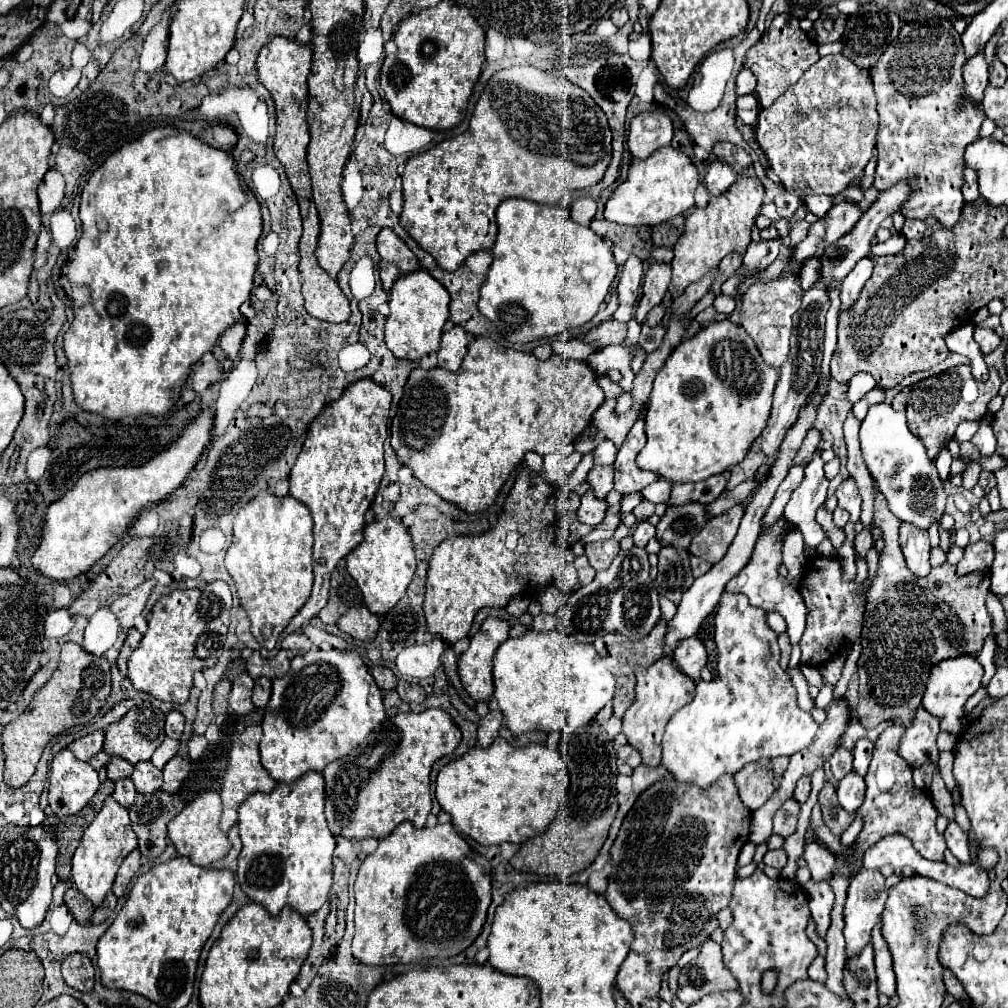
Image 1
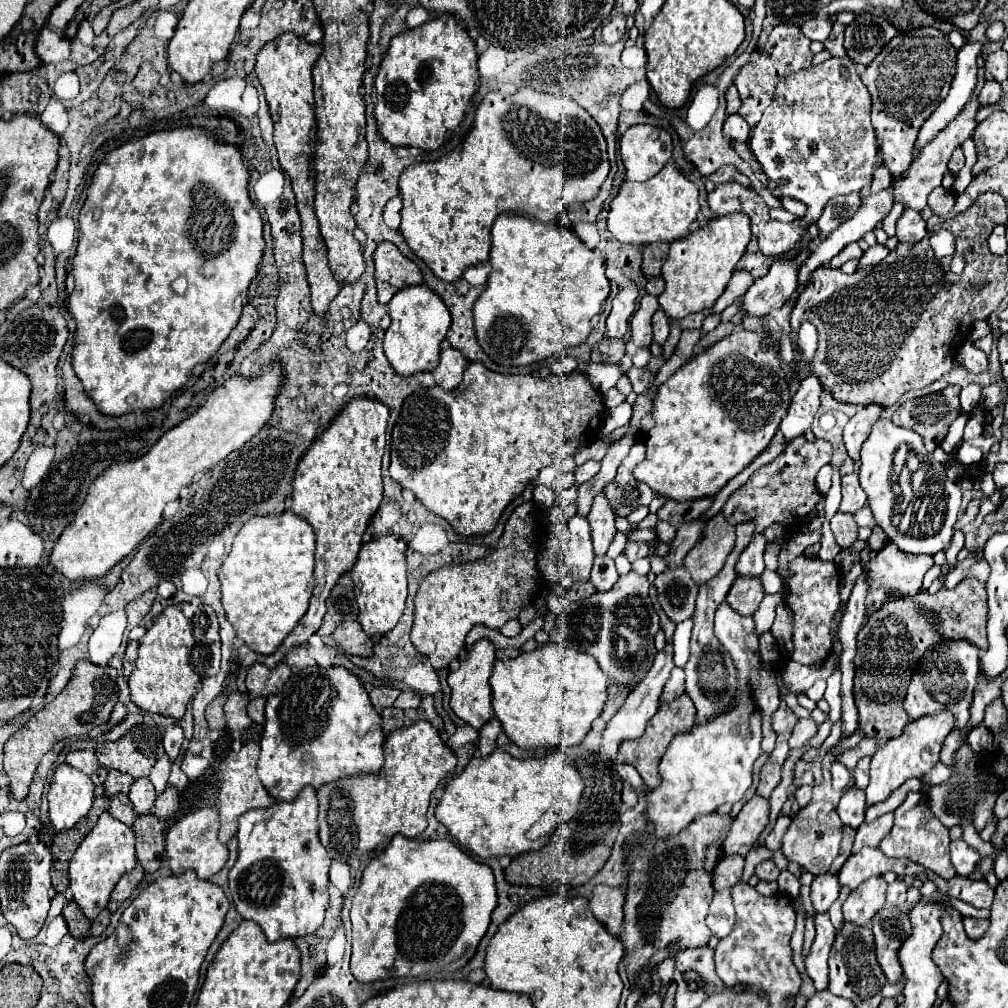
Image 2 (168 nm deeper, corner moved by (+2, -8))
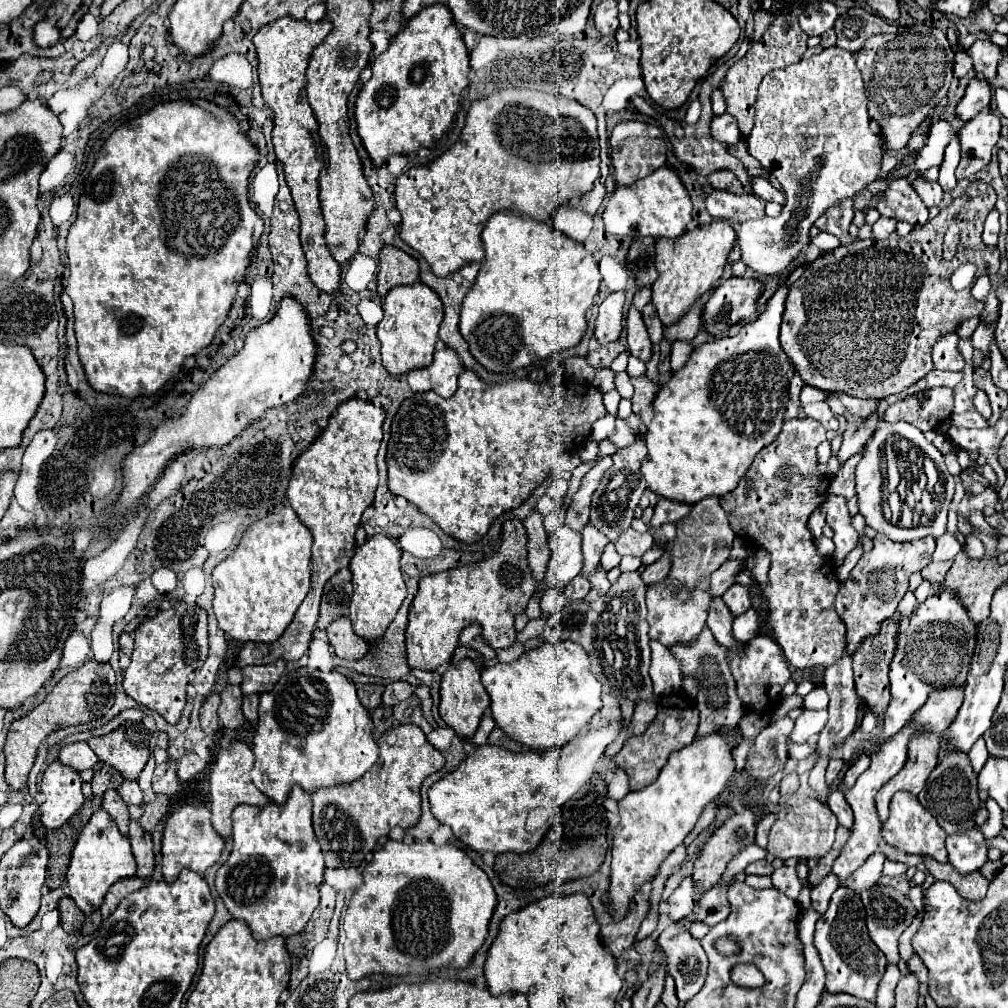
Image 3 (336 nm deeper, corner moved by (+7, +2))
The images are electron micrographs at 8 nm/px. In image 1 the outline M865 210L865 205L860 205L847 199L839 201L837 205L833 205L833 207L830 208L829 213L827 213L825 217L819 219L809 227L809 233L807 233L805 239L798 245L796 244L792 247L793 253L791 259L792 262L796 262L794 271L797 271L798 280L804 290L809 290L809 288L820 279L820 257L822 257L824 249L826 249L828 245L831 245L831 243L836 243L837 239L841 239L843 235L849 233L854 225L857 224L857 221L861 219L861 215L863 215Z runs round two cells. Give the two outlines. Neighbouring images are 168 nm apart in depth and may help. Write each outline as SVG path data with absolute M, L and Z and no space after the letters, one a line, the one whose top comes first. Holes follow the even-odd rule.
M843 199L837 205L830 208L825 217L819 219L809 227L807 237L798 245L792 247L792 262L796 262L794 271L800 268L800 264L810 257L822 257L824 249L831 243L836 243L851 231L861 215L865 212L865 205Z
M810 257L800 264L797 270L798 280L804 290L809 288L820 279L821 263L820 258Z

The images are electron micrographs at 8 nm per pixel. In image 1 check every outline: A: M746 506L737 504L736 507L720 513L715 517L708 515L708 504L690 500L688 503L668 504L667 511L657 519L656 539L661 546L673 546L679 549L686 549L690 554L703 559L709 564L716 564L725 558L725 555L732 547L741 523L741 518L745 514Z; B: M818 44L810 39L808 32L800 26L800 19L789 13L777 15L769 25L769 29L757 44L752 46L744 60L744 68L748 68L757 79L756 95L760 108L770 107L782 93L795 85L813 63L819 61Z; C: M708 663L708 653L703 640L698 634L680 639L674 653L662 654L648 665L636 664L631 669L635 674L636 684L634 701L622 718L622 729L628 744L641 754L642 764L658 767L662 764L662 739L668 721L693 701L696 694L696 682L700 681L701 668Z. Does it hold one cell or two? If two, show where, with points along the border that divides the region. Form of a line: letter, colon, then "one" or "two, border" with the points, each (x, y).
A: two, border (711, 517), (691, 540), (688, 549)
B: one
C: two, border (672, 654), (676, 664), (695, 682)

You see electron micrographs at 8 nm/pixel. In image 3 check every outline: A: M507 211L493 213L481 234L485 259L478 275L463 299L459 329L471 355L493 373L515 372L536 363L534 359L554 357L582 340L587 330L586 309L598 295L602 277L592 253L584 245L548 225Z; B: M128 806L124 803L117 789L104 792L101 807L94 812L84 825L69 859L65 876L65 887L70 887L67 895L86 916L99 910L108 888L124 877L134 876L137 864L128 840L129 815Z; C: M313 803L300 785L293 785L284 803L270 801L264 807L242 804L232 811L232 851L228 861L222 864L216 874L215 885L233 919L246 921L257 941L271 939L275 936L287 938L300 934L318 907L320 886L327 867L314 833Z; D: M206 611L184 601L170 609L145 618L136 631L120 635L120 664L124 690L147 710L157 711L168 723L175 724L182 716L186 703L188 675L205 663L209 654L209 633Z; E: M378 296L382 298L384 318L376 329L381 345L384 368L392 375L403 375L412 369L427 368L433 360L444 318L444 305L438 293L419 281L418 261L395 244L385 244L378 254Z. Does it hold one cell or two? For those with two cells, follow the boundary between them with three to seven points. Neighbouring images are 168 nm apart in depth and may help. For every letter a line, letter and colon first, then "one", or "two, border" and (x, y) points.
A: one
B: two, border (102, 806), (117, 828), (126, 836)
C: one
D: two, border (133, 634), (130, 662), (123, 671)
E: two, border (418, 281), (407, 285), (398, 284), (382, 299)

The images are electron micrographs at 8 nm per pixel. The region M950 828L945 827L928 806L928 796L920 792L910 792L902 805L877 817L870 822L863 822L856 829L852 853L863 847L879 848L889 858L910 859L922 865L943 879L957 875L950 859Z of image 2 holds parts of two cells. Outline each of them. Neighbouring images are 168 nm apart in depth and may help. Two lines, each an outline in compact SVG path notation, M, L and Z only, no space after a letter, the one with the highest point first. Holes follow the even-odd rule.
M910 792L902 805L894 808L893 812L893 828L878 848L889 858L910 859L943 879L955 877L957 872L950 859L950 828L935 817L928 806L928 796L920 792Z
M887 812L870 822L863 822L856 829L856 837L852 853L859 852L863 847L878 848L883 838L889 834L894 825L894 812Z

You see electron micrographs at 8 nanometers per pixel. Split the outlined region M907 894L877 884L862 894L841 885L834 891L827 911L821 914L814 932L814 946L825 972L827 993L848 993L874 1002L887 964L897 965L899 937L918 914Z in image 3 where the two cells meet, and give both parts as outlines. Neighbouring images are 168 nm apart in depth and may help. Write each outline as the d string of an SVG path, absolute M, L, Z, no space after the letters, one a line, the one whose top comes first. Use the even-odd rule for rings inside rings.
M877 884L871 889L864 890L859 896L864 904L865 922L870 939L884 953L887 964L897 965L900 961L899 937L915 919L918 914L917 909L914 908L907 894L883 884Z
M843 885L834 891L827 911L821 914L816 923L814 946L825 972L827 993L848 993L860 1000L874 1002L878 985L887 967L887 959L870 939L864 904L859 894Z

